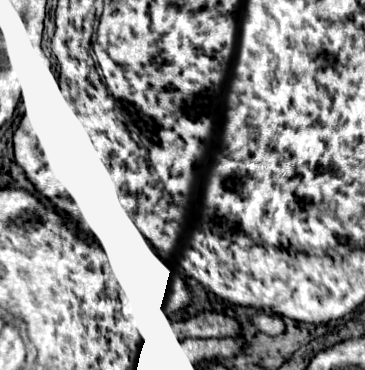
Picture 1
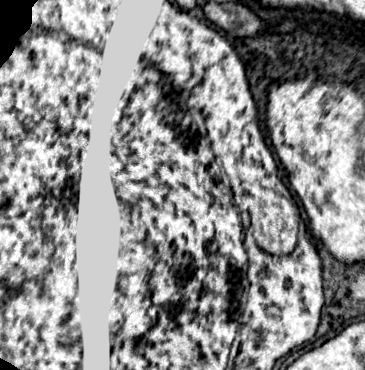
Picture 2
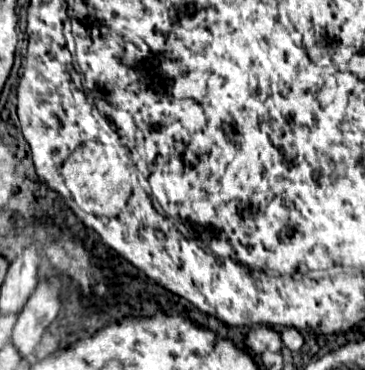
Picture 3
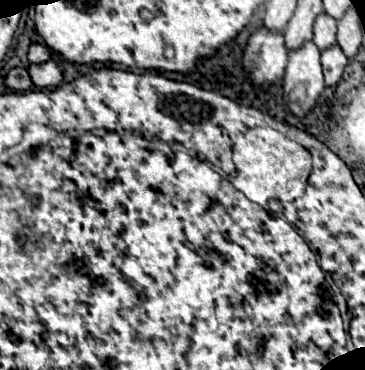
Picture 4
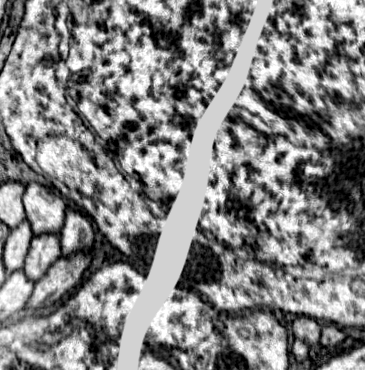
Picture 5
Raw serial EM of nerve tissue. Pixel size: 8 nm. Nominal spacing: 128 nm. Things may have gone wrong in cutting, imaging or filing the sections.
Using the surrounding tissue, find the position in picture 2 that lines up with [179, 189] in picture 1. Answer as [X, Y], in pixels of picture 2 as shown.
[227, 212]

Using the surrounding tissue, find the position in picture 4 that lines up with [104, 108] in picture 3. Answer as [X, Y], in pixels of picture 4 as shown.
[286, 232]

